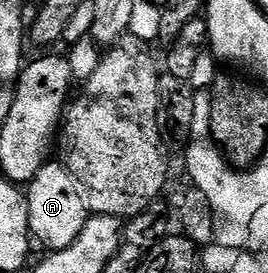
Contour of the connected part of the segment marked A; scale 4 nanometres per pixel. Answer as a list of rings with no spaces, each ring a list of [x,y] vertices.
[[[52,161],[44,165],[26,186],[28,228],[31,237],[39,245],[41,242],[42,245],[48,246],[49,251],[61,250],[74,244],[90,217],[86,195],[76,177],[59,161]]]

